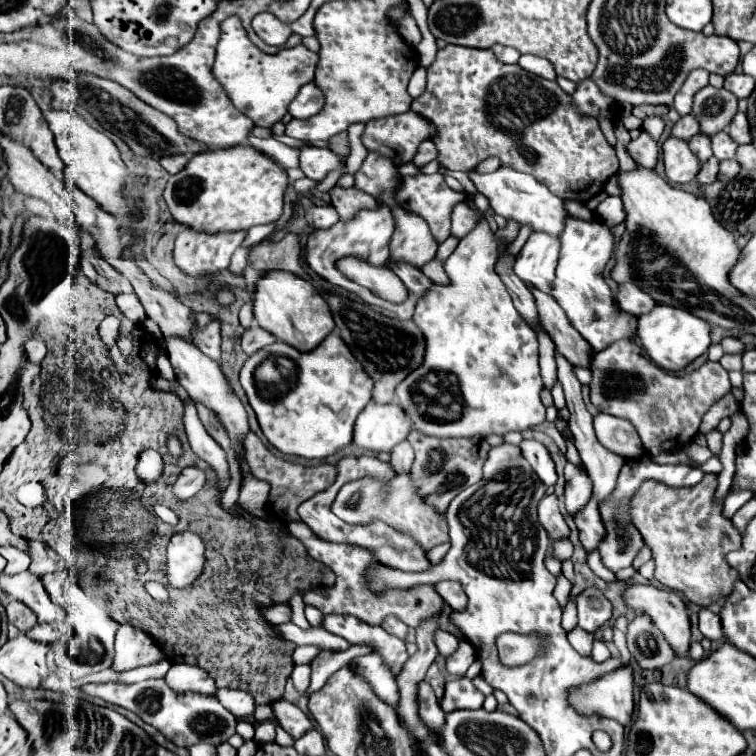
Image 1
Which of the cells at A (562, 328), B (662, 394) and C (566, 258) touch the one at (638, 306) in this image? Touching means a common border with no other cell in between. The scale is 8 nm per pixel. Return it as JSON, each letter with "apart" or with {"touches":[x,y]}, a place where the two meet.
{"A":"apart","B":"apart","C":{"touches":[624,310]}}

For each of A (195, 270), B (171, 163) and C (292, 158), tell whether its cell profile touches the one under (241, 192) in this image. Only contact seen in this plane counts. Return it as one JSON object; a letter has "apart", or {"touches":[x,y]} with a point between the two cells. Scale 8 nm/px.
{"A":{"touches":[213,234]},"B":{"touches":[182,169]},"C":{"touches":[264,155]}}

